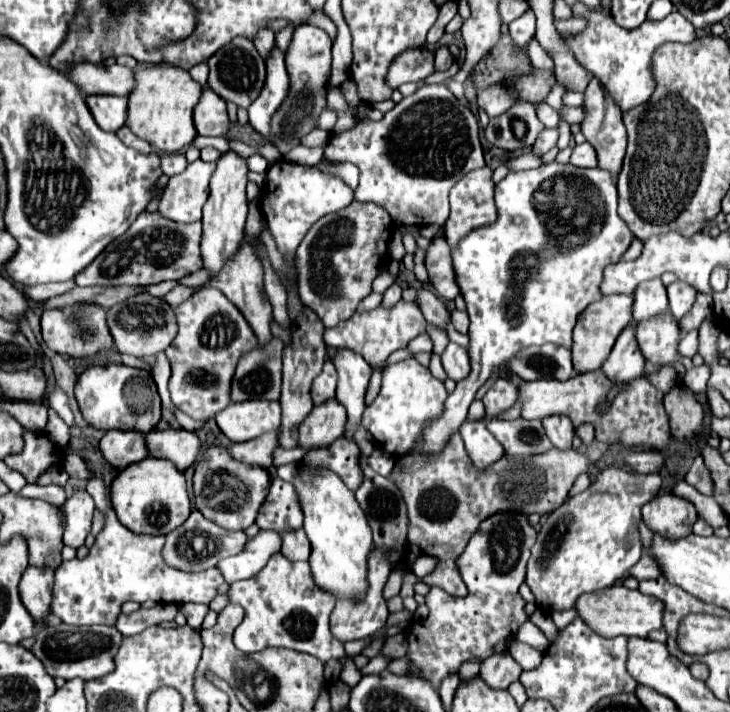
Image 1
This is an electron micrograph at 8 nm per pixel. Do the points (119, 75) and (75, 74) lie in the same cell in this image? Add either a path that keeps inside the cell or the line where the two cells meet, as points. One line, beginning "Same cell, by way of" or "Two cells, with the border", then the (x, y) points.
Same cell, by way of (97, 76)

